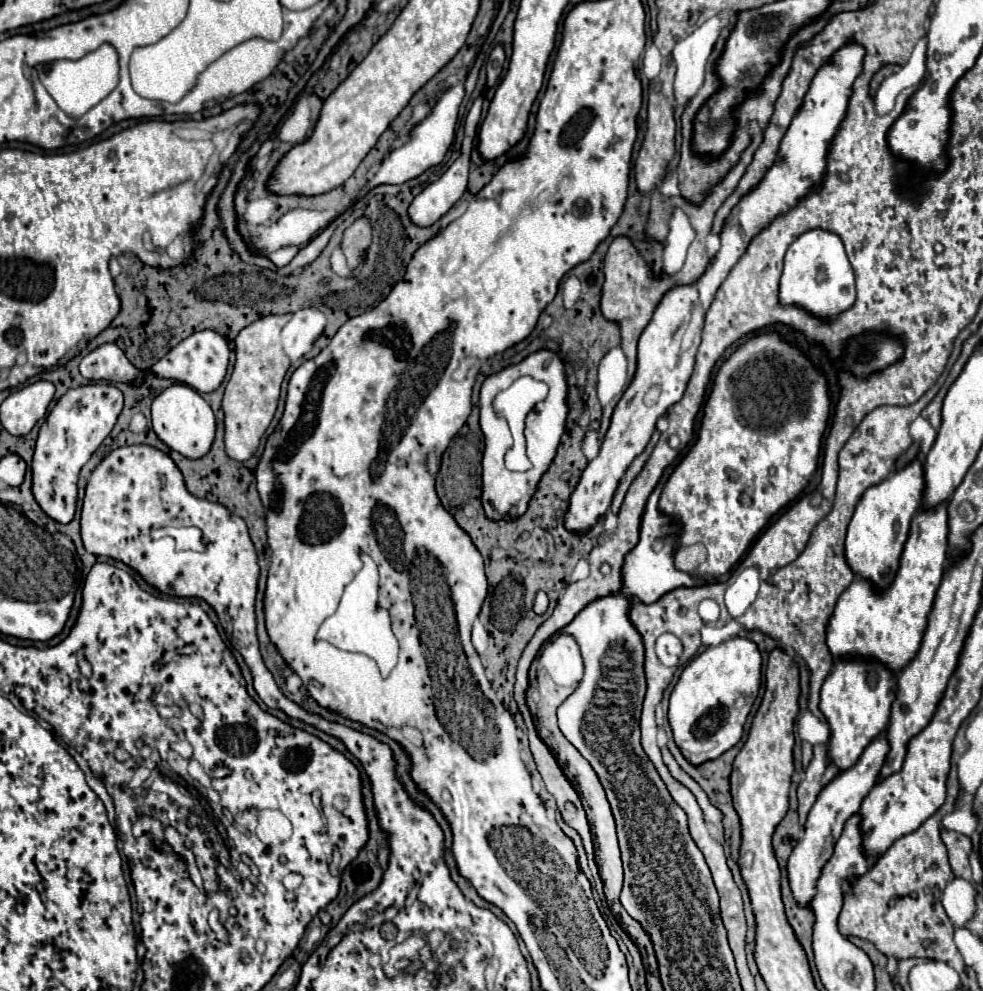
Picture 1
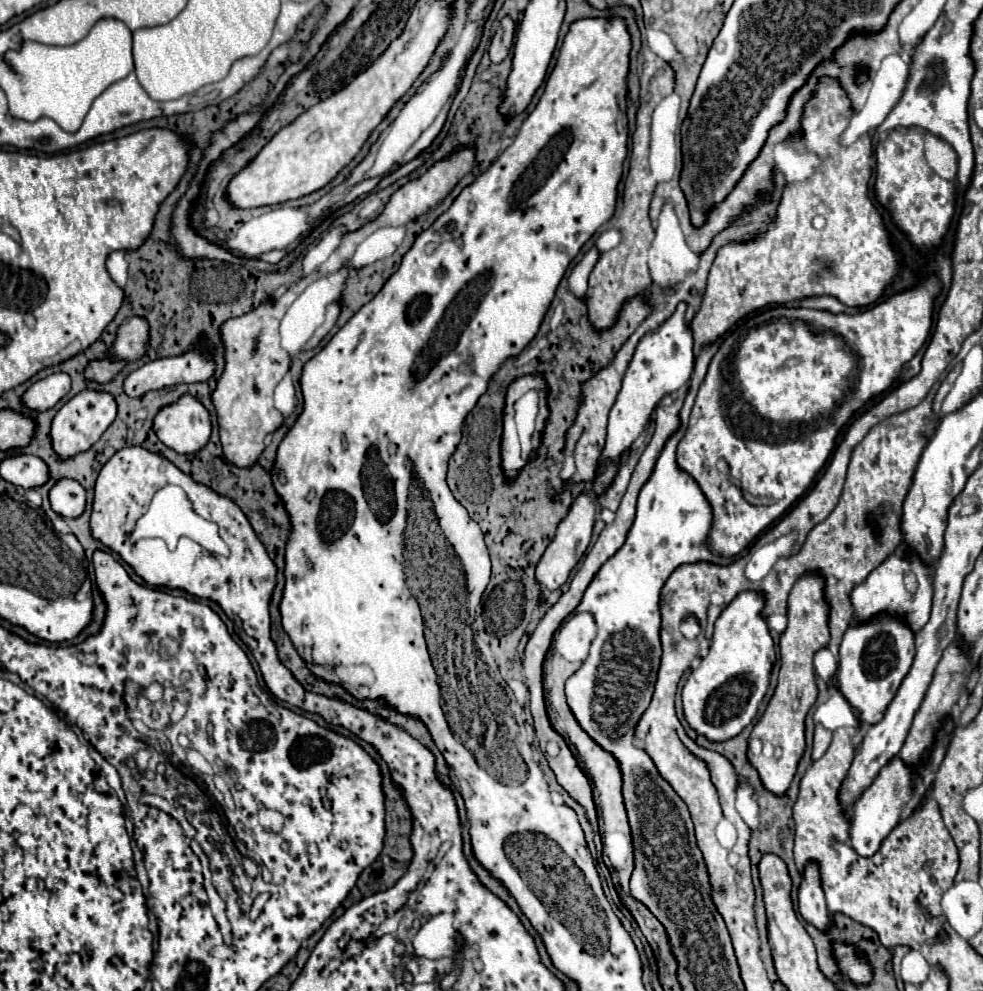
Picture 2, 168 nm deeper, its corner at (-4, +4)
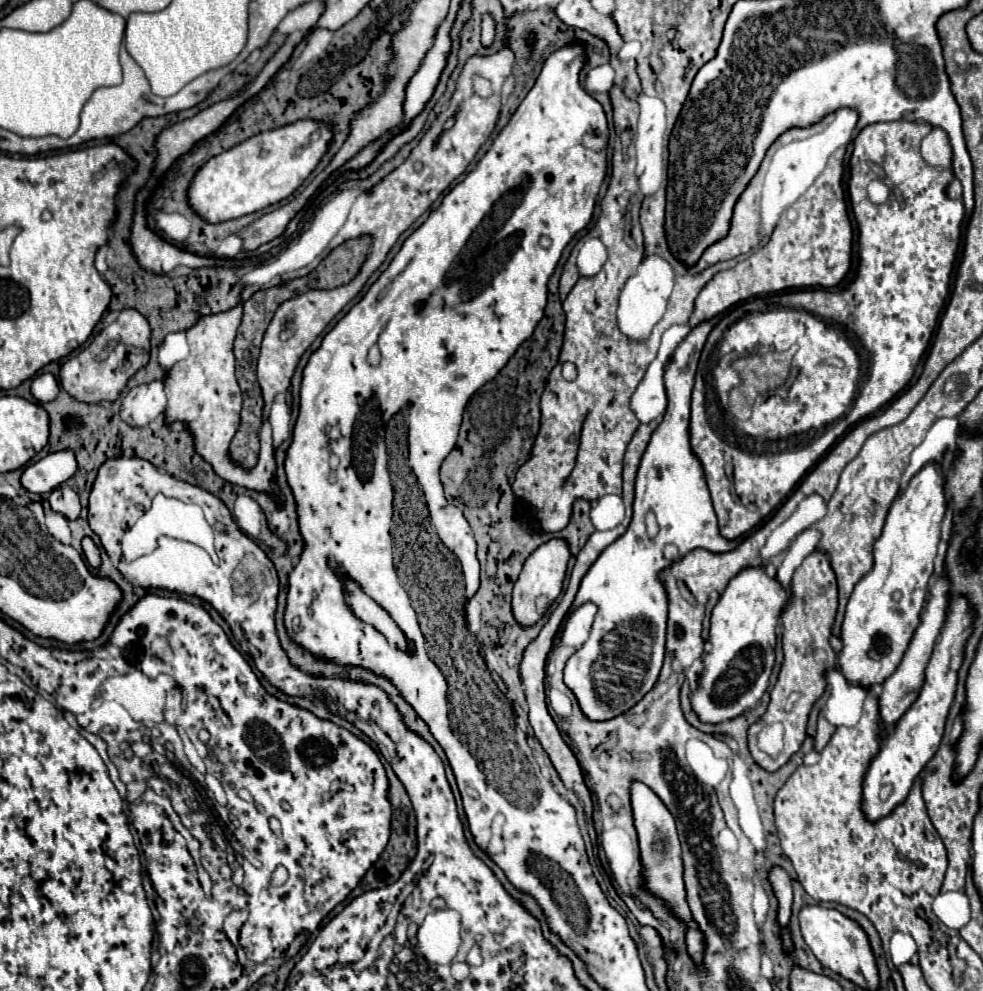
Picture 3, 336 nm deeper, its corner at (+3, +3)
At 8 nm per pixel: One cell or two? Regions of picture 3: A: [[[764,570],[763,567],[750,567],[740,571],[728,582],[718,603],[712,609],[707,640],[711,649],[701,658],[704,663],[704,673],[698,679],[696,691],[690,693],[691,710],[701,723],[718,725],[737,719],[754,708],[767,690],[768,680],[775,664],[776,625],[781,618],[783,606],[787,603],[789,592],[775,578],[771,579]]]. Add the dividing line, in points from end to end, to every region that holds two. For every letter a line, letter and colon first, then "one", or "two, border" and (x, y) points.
A: one

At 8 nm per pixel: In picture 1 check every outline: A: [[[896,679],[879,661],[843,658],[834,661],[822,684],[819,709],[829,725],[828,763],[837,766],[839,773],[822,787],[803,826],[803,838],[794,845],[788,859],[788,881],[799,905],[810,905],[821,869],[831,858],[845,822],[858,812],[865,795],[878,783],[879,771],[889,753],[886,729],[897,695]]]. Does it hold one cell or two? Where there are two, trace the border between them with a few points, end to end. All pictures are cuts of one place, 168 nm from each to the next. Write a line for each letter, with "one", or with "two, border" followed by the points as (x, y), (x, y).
A: two, border (885, 733), (877, 737), (860, 754), (853, 765), (839, 773)

